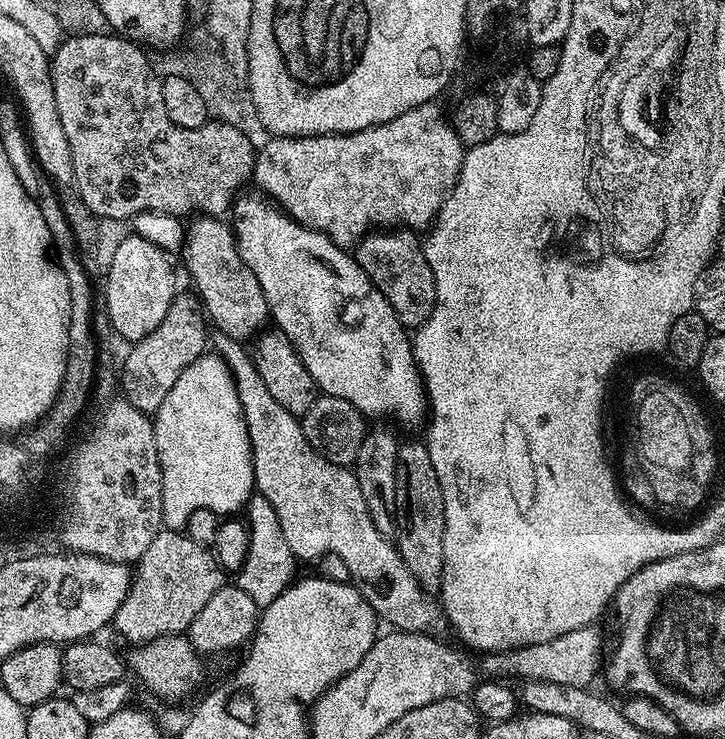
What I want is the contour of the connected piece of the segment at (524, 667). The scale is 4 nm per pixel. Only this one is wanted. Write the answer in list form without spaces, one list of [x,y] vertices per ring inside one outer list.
[[[589,626],[570,630],[570,634],[562,634],[550,642],[529,644],[526,648],[489,652],[483,657],[480,668],[488,678],[508,678],[504,676],[521,676],[521,681],[545,680],[558,682],[562,686],[589,687],[592,679],[601,671],[600,651],[604,648],[604,640],[600,637],[599,627]]]

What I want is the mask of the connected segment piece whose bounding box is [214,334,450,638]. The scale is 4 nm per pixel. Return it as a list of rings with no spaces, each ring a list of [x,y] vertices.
[[[223,334],[217,335],[215,340],[215,355],[226,362],[238,390],[238,402],[242,406],[252,447],[255,491],[264,496],[270,506],[274,506],[274,514],[278,514],[278,526],[282,526],[282,538],[286,538],[286,546],[290,546],[292,555],[300,562],[316,560],[319,556],[337,556],[348,571],[347,579],[352,587],[360,591],[362,598],[366,598],[368,605],[376,611],[383,623],[385,620],[388,626],[398,632],[423,632],[425,636],[443,637],[443,632],[449,631],[450,625],[439,599],[424,591],[403,564],[395,543],[374,526],[374,518],[370,518],[370,510],[366,510],[362,490],[358,490],[355,471],[351,467],[322,458],[322,454],[318,454],[314,446],[306,442],[303,423],[273,398],[266,382],[262,382],[262,374],[258,374],[258,366],[254,366],[251,351],[241,341]]]

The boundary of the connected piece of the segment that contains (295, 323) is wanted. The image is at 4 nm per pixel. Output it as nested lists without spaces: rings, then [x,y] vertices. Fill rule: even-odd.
[[[241,195],[230,209],[230,216],[236,219],[236,224],[234,223],[236,245],[240,251],[242,262],[246,262],[246,266],[254,274],[254,278],[258,278],[258,286],[262,286],[262,294],[266,294],[268,310],[274,324],[276,320],[275,327],[288,335],[288,341],[296,347],[296,352],[302,358],[306,370],[310,370],[310,378],[314,378],[317,389],[326,396],[346,398],[346,402],[353,404],[366,418],[372,418],[372,416],[393,416],[400,424],[416,424],[420,419],[421,423],[426,416],[424,379],[421,378],[420,370],[416,367],[416,359],[412,353],[412,342],[409,333],[406,331],[404,324],[398,322],[398,314],[394,314],[390,302],[386,302],[386,298],[374,286],[374,282],[370,282],[368,275],[358,266],[355,255],[348,253],[347,256],[344,253],[347,251],[341,245],[334,243],[326,234],[298,223],[283,208],[269,202],[263,195],[255,195]]]

